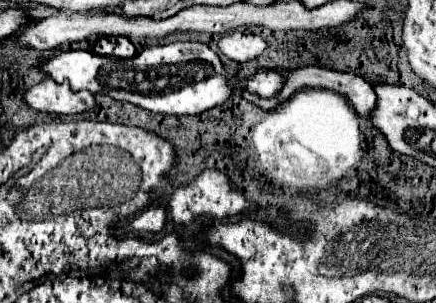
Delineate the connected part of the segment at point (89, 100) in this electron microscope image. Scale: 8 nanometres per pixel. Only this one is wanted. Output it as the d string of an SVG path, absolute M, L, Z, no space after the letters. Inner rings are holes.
M44 79L38 85L34 85L34 89L28 89L24 99L32 109L54 115L76 115L96 107L94 93L72 91L68 83L58 85L50 79Z

